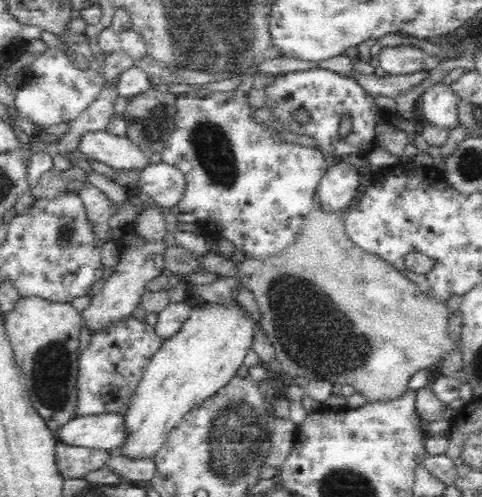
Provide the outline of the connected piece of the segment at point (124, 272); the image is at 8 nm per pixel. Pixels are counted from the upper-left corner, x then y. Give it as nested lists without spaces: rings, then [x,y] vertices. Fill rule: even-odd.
[[[128,220],[126,224],[120,224],[120,226],[109,229],[110,242],[118,250],[118,262],[113,267],[112,274],[104,279],[104,285],[100,292],[91,298],[89,305],[81,313],[82,322],[87,324],[90,329],[132,312],[146,291],[146,284],[160,275],[166,267],[168,244],[164,238],[150,239],[148,235],[138,229],[135,220]]]

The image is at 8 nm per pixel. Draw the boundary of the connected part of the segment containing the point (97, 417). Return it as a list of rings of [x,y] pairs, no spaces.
[[[78,414],[62,422],[54,435],[59,443],[69,446],[86,446],[104,450],[118,446],[122,438],[121,414]]]

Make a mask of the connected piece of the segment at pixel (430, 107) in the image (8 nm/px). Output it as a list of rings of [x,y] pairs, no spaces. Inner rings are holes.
[[[441,81],[430,83],[419,97],[423,112],[430,121],[450,125],[450,128],[458,122],[456,111],[458,96],[452,85]]]

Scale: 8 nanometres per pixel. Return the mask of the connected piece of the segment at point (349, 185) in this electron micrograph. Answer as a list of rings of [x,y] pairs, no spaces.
[[[344,162],[328,169],[320,180],[316,195],[316,206],[320,213],[328,215],[345,212],[357,192],[361,177],[354,166]]]

